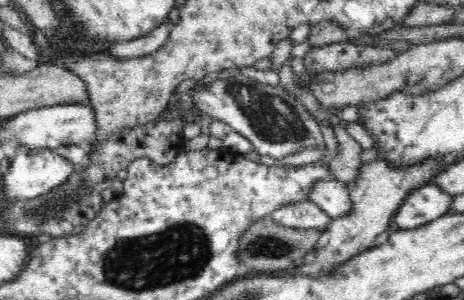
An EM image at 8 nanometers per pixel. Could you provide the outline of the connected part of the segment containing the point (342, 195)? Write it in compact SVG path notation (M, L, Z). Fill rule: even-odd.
M327 179L311 187L307 200L317 204L331 219L337 219L353 209L349 186L337 179Z

